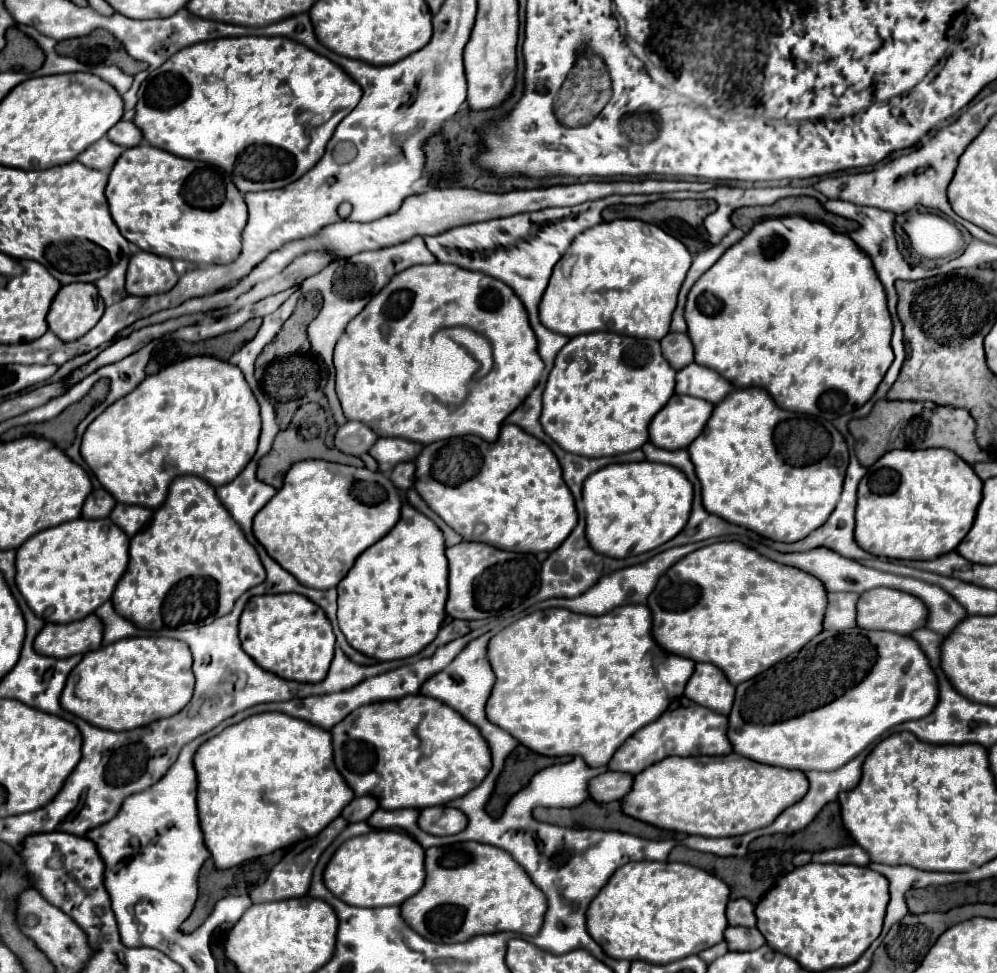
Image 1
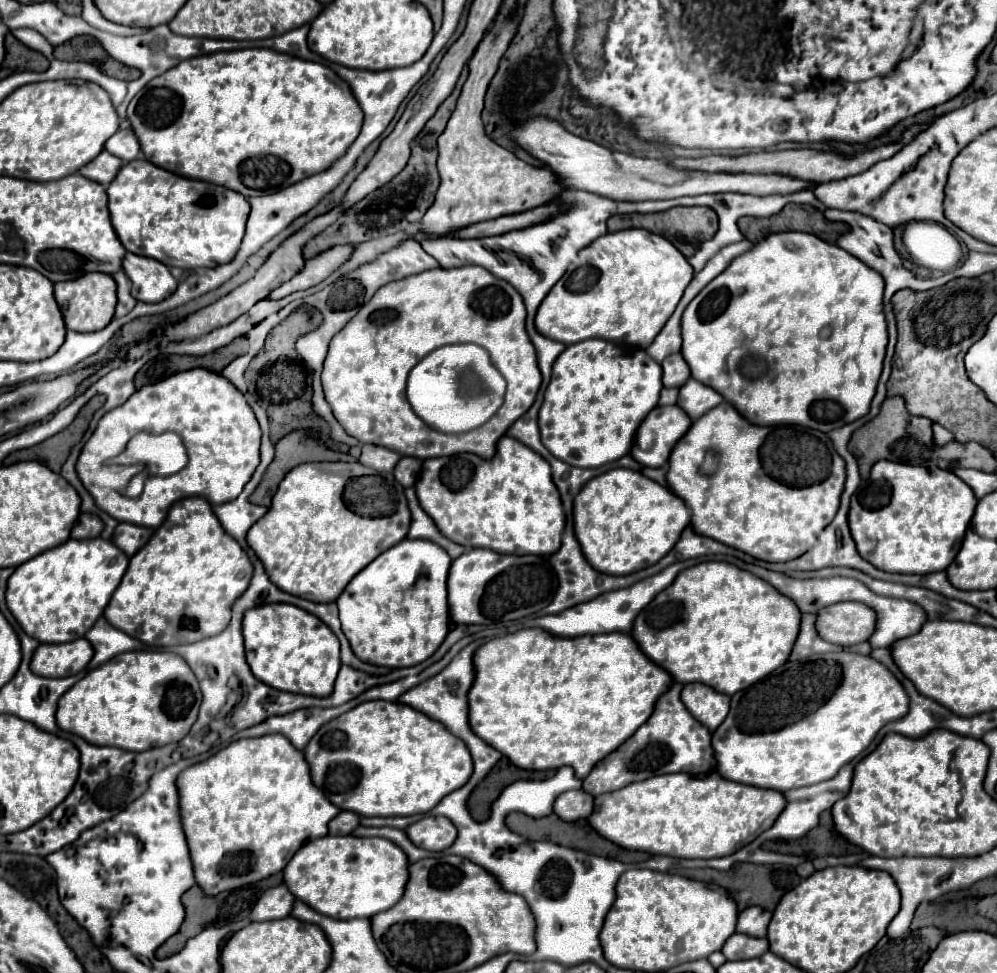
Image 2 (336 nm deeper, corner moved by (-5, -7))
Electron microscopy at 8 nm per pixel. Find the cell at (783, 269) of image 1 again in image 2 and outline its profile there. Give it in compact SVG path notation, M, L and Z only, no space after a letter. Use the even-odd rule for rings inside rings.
M796 231L774 233L774 235L766 237L764 241L760 241L758 245L754 245L744 255L740 255L738 259L734 259L734 263L730 263L730 267L722 275L712 279L690 301L690 305L686 307L686 311L682 315L682 357L688 363L690 375L696 381L706 383L714 391L718 391L750 423L754 423L754 425L800 425L800 427L808 427L808 429L828 433L832 429L838 429L846 423L852 423L852 421L864 417L870 409L870 401L872 401L874 391L876 391L878 375L882 373L882 361L884 361L886 343L888 343L886 319L884 319L884 311L882 311L882 293L884 293L882 277L874 269L866 267L860 259L846 253L844 249L830 245L830 243L824 243L822 239L818 239L816 235L810 235L810 233L796 233ZM824 329L828 329L828 335L822 333ZM746 355L758 355L768 363L768 371L762 379L746 379L738 371L740 361Z

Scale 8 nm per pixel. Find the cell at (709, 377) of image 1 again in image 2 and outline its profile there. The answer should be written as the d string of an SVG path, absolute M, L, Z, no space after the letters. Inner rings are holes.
M688 379L678 393L678 407L686 411L686 415L694 421L702 417L706 411L714 409L718 403L722 403L722 395L718 395L714 389L698 383L696 379Z

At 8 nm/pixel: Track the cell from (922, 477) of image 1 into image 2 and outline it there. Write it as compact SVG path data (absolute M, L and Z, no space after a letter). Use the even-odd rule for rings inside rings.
M878 461L872 467L866 485L852 495L848 525L858 553L874 567L888 573L928 575L936 571L946 571L946 567L954 561L964 533L970 525L970 519L974 515L976 503L978 501L974 497L974 491L970 491L970 487L952 471L894 461Z

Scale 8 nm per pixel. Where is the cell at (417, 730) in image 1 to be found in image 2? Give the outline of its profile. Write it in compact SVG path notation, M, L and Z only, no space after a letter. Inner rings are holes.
M366 701L354 709L350 709L348 713L328 721L326 725L322 725L318 729L318 733L308 741L308 745L304 747L304 757L310 765L310 777L312 783L322 789L322 793L328 797L330 803L334 803L338 809L342 811L352 811L360 817L396 817L396 815L418 815L418 813L428 813L432 807L438 805L438 801L442 797L446 797L450 791L462 787L462 783L466 783L466 779L470 779L470 771L472 771L472 759L470 759L470 751L466 751L466 745L460 739L454 739L454 735L448 735L448 731L434 719L422 715L420 711L414 711L412 707L404 707L400 703L392 703L392 701Z

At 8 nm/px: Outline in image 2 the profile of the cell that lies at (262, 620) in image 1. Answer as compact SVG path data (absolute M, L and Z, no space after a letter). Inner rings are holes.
M288 603L262 605L246 611L242 633L252 673L266 685L300 695L328 697L340 669L340 643L316 615Z

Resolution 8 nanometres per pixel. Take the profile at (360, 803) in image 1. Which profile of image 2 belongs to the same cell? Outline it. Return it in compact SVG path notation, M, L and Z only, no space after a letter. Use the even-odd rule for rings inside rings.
M340 811L330 823L328 823L328 833L330 835L350 835L360 823L360 817L350 813L350 811Z

